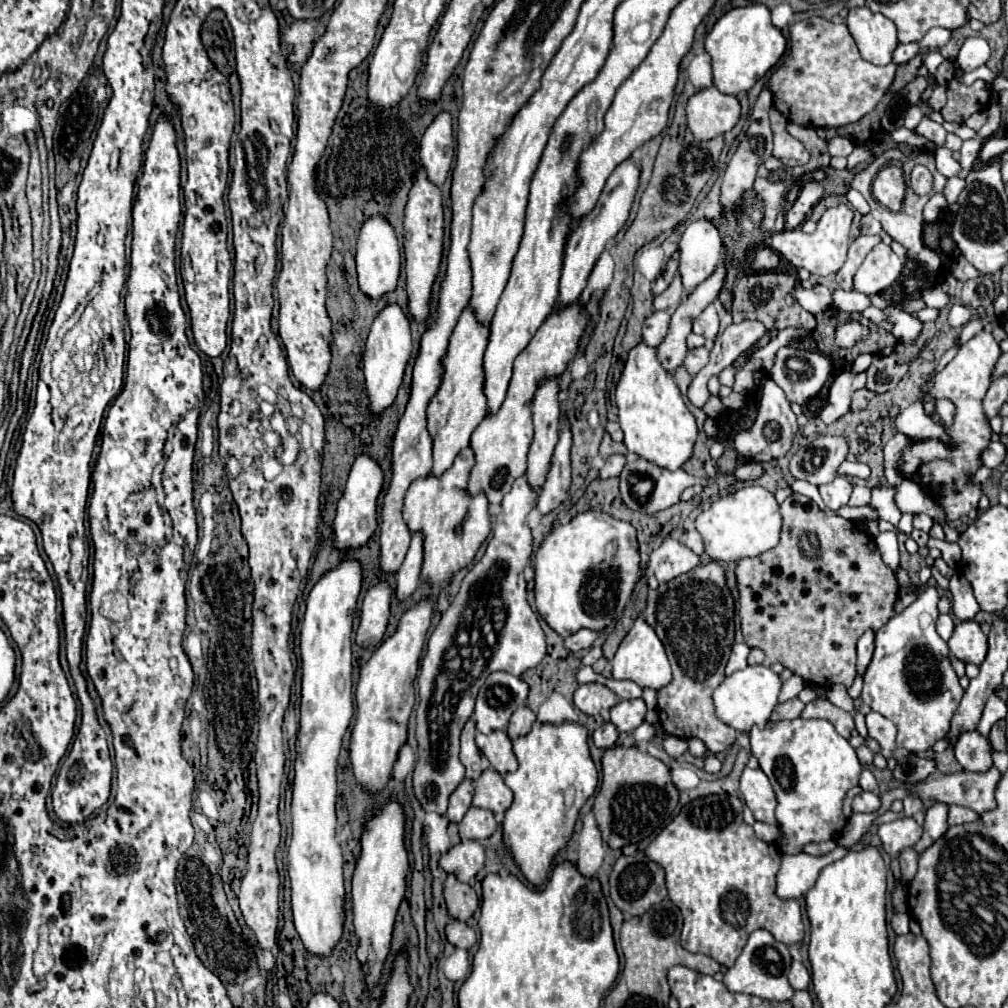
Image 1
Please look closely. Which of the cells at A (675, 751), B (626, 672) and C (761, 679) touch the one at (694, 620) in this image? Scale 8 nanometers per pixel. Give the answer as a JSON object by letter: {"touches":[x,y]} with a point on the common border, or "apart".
{"A":{"touches":[676,736]},"B":{"touches":[663,648]},"C":{"touches":[715,711]}}

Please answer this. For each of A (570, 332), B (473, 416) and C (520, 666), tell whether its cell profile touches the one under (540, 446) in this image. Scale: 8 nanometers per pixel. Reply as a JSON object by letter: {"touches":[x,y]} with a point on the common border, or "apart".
{"A":{"touches":[532,419]},"B":"apart","C":{"touches":[530,486]}}

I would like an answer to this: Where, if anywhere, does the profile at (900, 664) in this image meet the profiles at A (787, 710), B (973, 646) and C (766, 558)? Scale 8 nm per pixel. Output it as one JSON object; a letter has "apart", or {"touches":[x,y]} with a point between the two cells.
{"A":"apart","B":{"touches":[948,647]},"C":{"touches":[886,622]}}

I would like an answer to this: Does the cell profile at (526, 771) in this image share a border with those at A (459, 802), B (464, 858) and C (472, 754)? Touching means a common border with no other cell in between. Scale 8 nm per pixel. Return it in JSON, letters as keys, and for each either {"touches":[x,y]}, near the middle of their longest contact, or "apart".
{"A":"apart","B":"apart","C":"apart"}

